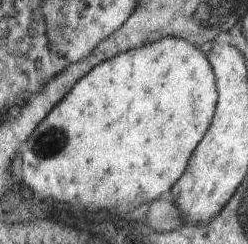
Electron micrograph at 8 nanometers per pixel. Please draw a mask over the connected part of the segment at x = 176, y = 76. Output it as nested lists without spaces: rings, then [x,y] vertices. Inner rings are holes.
[[[162,37],[157,41],[119,52],[115,57],[103,60],[84,75],[71,91],[39,122],[39,125],[29,134],[29,137],[21,144],[22,164],[20,165],[20,177],[17,188],[28,195],[36,196],[50,205],[52,202],[65,201],[73,205],[93,205],[99,209],[113,209],[117,205],[125,205],[125,209],[142,205],[166,197],[177,180],[185,173],[191,154],[198,147],[199,141],[207,133],[212,122],[216,105],[218,102],[218,91],[216,88],[216,77],[211,69],[211,64],[198,46],[190,41],[178,37]]]

